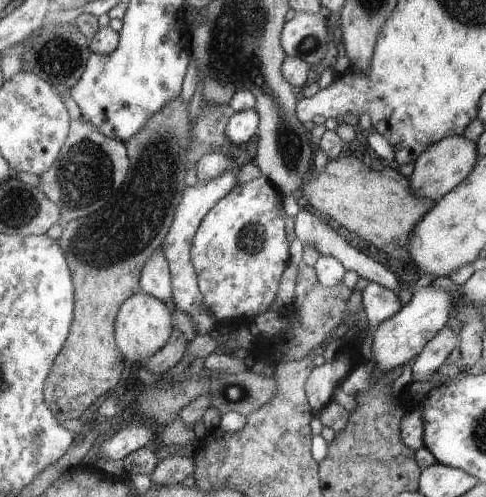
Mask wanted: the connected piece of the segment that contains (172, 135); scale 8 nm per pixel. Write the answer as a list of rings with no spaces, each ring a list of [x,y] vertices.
[[[180,96],[175,97],[173,100],[166,102],[166,105],[159,110],[154,112],[154,115],[150,116],[150,120],[146,122],[146,125],[142,126],[142,129],[138,130],[133,137],[127,139],[125,144],[128,148],[129,160],[131,166],[129,166],[129,172],[121,185],[121,188],[113,195],[113,198],[109,200],[108,204],[102,206],[101,209],[96,210],[94,213],[89,213],[86,217],[78,218],[73,220],[67,225],[63,226],[62,237],[58,238],[59,242],[62,242],[62,246],[67,246],[67,258],[71,258],[71,270],[75,270],[75,284],[74,284],[74,315],[75,315],[75,326],[70,326],[71,334],[67,335],[67,346],[63,347],[63,354],[58,354],[59,358],[55,357],[55,364],[51,367],[50,373],[47,375],[47,406],[51,406],[51,410],[55,410],[55,414],[59,414],[59,423],[71,420],[79,419],[80,416],[101,396],[108,390],[111,390],[121,378],[119,376],[119,364],[123,362],[124,354],[121,354],[121,349],[118,347],[117,339],[114,337],[114,324],[117,320],[117,312],[121,308],[123,302],[129,297],[133,297],[141,290],[141,274],[143,268],[146,266],[146,262],[153,257],[155,252],[161,249],[161,245],[166,240],[167,233],[169,232],[170,226],[174,222],[174,214],[176,213],[176,207],[180,203],[180,198],[183,194],[184,187],[187,187],[187,178],[191,178],[191,170],[196,170],[196,166],[202,157],[205,157],[209,153],[223,153],[227,158],[231,160],[237,160],[245,155],[244,147],[237,143],[234,143],[226,134],[226,126],[231,117],[234,116],[235,110],[231,109],[227,103],[201,103],[201,112],[195,116],[195,125],[191,122],[191,114],[189,114],[190,101],[184,101]]]

